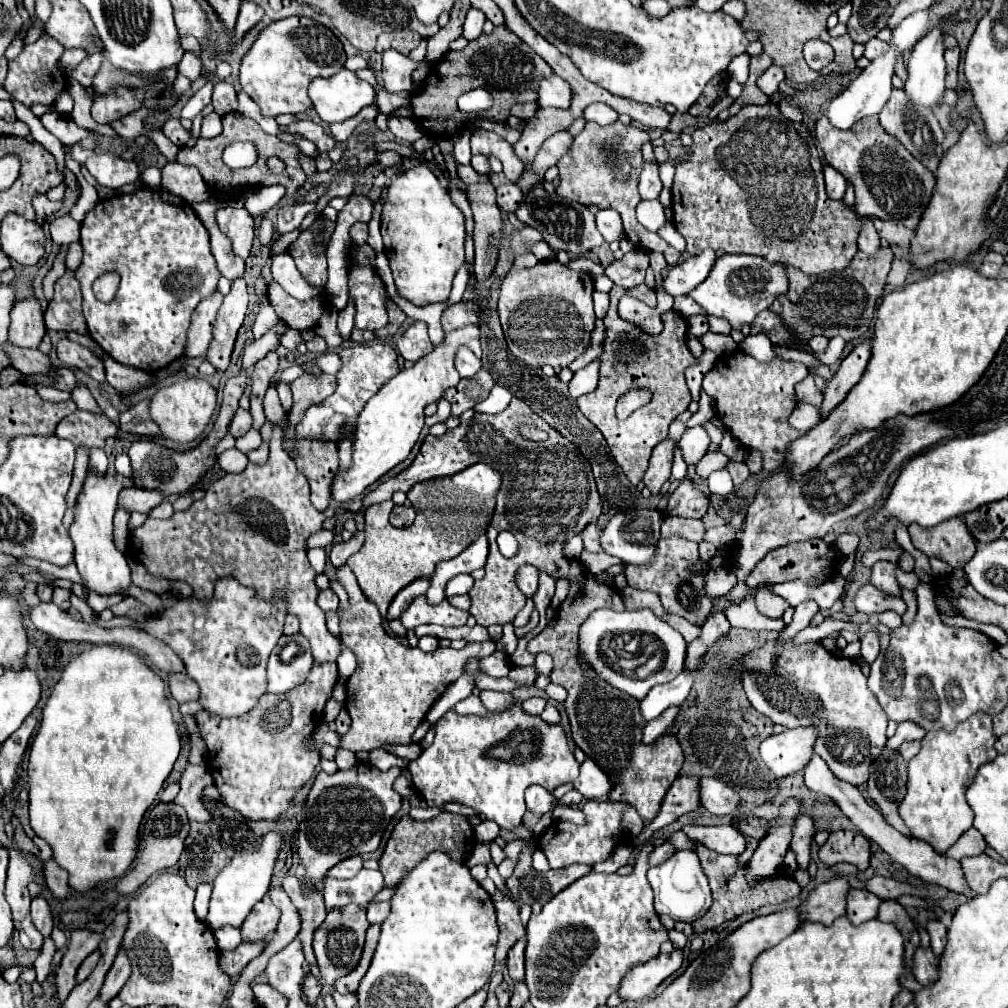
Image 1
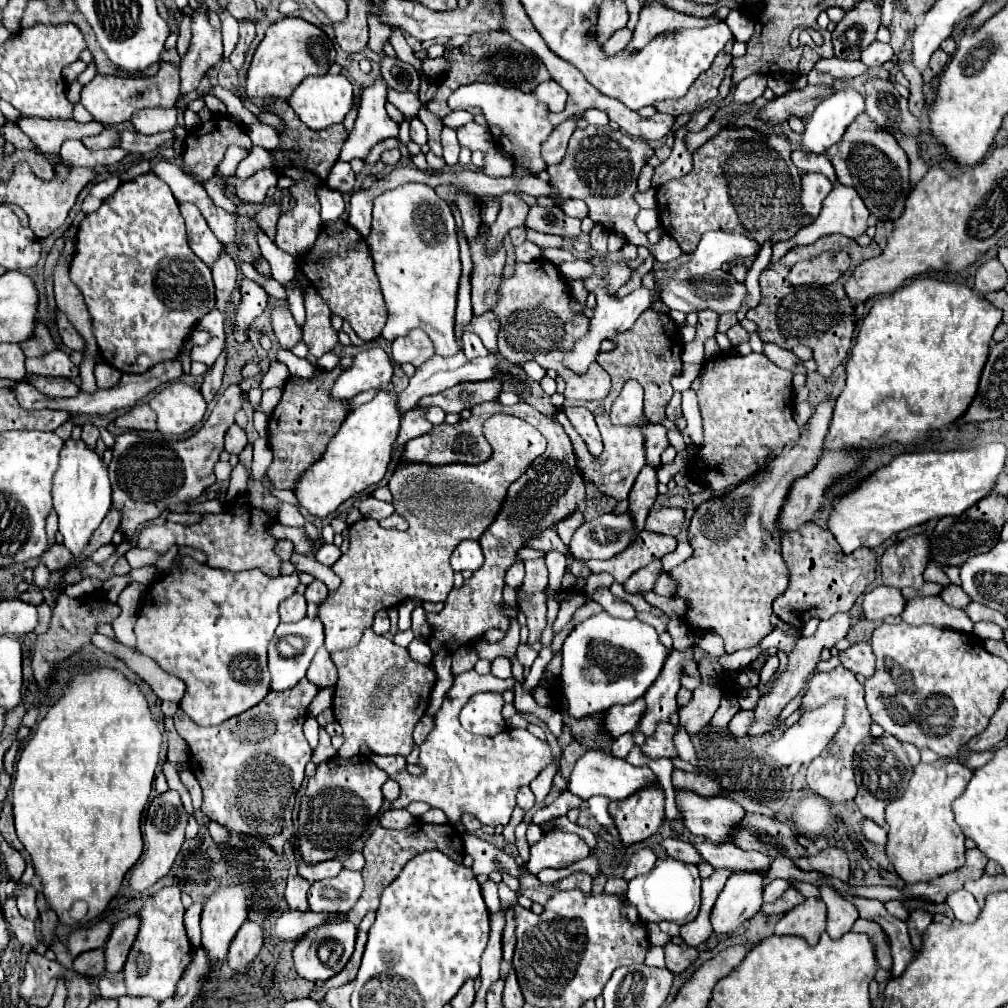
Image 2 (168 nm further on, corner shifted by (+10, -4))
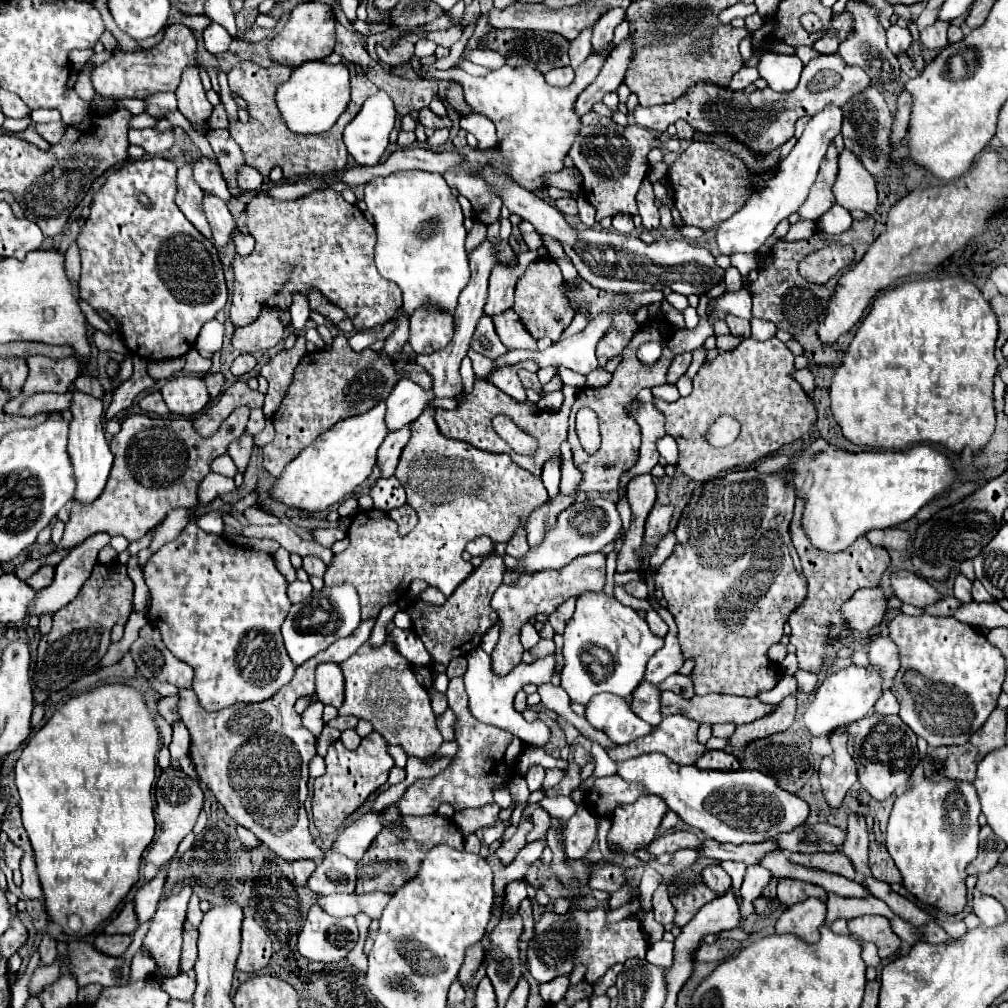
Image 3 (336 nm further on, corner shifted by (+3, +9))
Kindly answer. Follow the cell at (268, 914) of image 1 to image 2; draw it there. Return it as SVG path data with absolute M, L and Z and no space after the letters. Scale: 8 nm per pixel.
M246 920L230 944L228 966L236 972L244 972L260 952L262 942L264 942L264 930L260 928L260 924Z

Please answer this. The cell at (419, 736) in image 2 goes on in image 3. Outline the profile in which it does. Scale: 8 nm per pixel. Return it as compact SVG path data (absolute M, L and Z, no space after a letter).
M447 709L445 715L441 715L437 719L437 727L439 727L439 731L441 731L445 741L453 741L455 739L455 725L457 725L457 719L455 719L455 713L451 709Z

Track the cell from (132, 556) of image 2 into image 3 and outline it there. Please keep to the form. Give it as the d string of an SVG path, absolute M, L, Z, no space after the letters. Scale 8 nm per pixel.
M191 521L183 533L171 541L171 543L165 543L145 565L143 565L143 577L145 577L145 583L149 587L149 595L151 595L151 605L149 605L149 611L147 611L147 619L151 625L155 625L161 635L163 635L163 643L167 645L169 651L175 653L177 659L185 661L187 665L191 665L195 669L195 679L193 679L193 691L197 693L199 697L199 703L203 705L203 709L207 711L219 711L219 709L225 709L225 707L231 707L235 703L255 703L255 701L267 701L269 697L273 697L283 685L287 685L293 675L295 675L295 663L289 659L287 651L285 651L285 645L283 645L283 637L281 637L281 625L289 613L289 607L291 607L291 601L287 597L287 581L285 577L277 571L275 567L275 561L269 553L263 553L263 551L255 551L255 549L247 549L247 547L241 547L241 545L235 545L231 541L227 541L223 535L211 535L211 533L205 533L203 529L197 527L195 521Z

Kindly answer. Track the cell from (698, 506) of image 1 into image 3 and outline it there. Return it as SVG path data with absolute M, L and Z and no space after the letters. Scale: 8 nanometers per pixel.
M655 505L645 523L645 545L657 545L669 533L669 521L673 515L673 507Z

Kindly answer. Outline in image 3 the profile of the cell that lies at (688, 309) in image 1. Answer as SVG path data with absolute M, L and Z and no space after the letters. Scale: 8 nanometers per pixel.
M729 267L725 271L725 285L727 285L727 291L741 289L741 273L735 267Z

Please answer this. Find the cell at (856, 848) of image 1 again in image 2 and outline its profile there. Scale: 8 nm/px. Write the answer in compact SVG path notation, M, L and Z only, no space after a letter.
M828 846L824 850L820 850L816 856L802 856L796 860L796 866L800 870L824 872L828 876L840 878L842 882L848 882L848 874L850 874L848 854L836 846Z

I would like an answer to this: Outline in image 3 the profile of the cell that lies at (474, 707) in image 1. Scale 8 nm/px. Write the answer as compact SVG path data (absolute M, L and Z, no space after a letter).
M481 647L471 651L467 655L467 661L469 661L469 667L467 667L467 673L465 673L465 689L467 689L467 695L469 695L469 709L471 709L471 713L481 723L505 729L505 731L513 733L527 745L543 746L551 736L550 729L539 719L532 723L527 723L523 717L519 717L519 713L513 709L513 697L515 697L517 689L523 689L525 683L549 683L551 677L553 677L553 671L555 671L555 657L549 655L549 657L537 659L533 663L523 663L521 661L505 677L497 677L495 673L491 673L491 659L489 659L489 655Z

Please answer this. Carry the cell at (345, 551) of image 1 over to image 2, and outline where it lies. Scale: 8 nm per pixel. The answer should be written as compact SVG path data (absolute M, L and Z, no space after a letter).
M322 544L322 546L318 548L318 552L316 552L316 560L318 560L320 564L324 564L324 566L332 566L340 556L342 556L342 552L340 552L340 548L334 546L334 544Z

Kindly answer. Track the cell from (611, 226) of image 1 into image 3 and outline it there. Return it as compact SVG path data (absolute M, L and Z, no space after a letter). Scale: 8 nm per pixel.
M577 195L577 203L579 203L579 219L583 225L587 227L595 227L595 209L587 203L587 199L583 199L583 195Z

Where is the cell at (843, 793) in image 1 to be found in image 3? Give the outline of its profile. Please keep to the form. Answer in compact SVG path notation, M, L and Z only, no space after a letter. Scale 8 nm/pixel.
M979 891L973 893L973 913L981 919L985 927L997 927L1007 921L1007 913L999 901L993 897L985 897Z

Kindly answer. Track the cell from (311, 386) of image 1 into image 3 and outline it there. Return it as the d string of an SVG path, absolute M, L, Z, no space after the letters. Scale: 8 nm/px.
M343 333L333 341L331 349L317 349L313 353L307 353L295 369L295 379L289 387L287 397L273 415L275 439L263 447L263 467L273 477L279 477L285 465L293 461L299 451L311 445L323 431L331 429L341 419L363 415L379 401L385 401L403 377L423 385L425 389L431 389L429 373L399 373L395 369L395 361L387 355L381 355L379 351L353 351Z

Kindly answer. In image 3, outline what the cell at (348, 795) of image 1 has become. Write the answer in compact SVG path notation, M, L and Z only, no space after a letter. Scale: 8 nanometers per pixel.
M373 731L361 739L357 749L345 749L341 739L329 745L325 755L327 773L315 779L313 785L313 823L321 833L335 833L341 823L377 789L387 781L389 769L395 765L389 755L389 745L385 739Z

